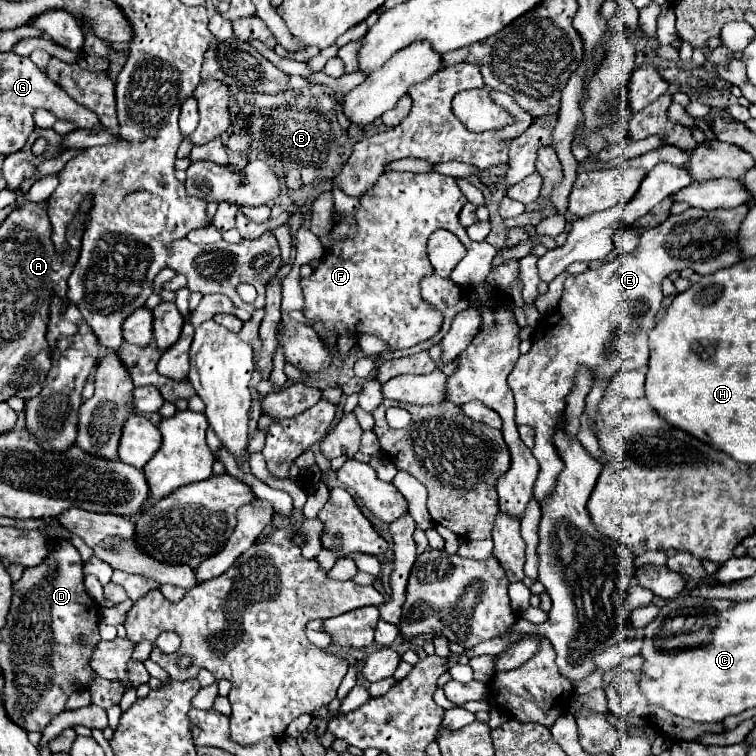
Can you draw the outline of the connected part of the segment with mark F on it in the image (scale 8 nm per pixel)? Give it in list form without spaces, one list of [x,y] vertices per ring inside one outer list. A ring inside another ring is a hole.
[[[384,172],[378,182],[364,192],[360,198],[360,206],[354,214],[356,220],[356,236],[346,240],[336,240],[332,246],[326,248],[320,264],[312,270],[308,278],[300,278],[304,308],[302,314],[308,318],[308,324],[320,334],[322,340],[340,338],[340,336],[358,336],[358,334],[374,334],[378,336],[390,352],[412,348],[434,334],[440,332],[444,316],[420,296],[420,280],[434,272],[428,254],[426,254],[426,240],[434,230],[446,228],[448,232],[456,234],[466,248],[466,256],[458,262],[452,270],[450,280],[458,286],[478,286],[486,280],[496,250],[488,242],[472,242],[466,236],[464,226],[458,220],[462,206],[468,202],[466,196],[460,192],[456,178],[444,176],[438,172]]]

